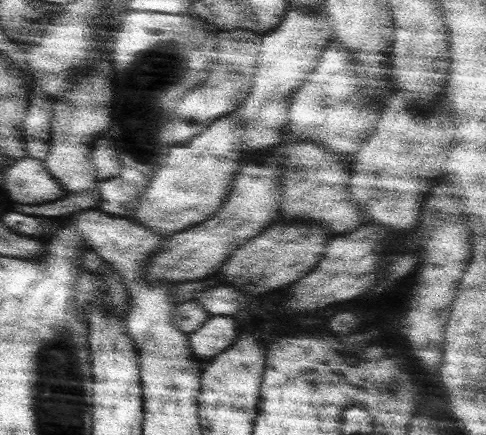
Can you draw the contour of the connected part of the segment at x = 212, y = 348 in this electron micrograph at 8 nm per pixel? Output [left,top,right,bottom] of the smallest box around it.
[191,316,239,361]

